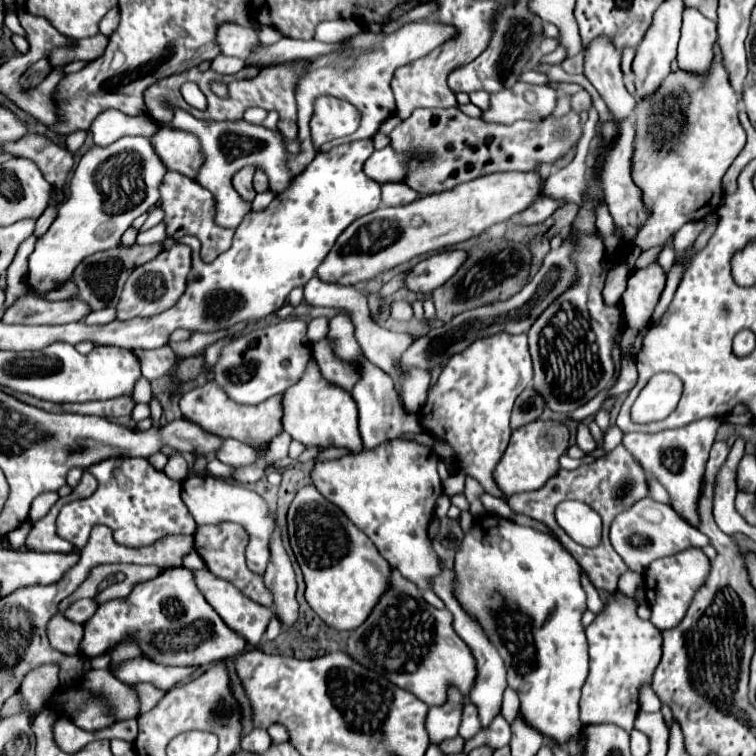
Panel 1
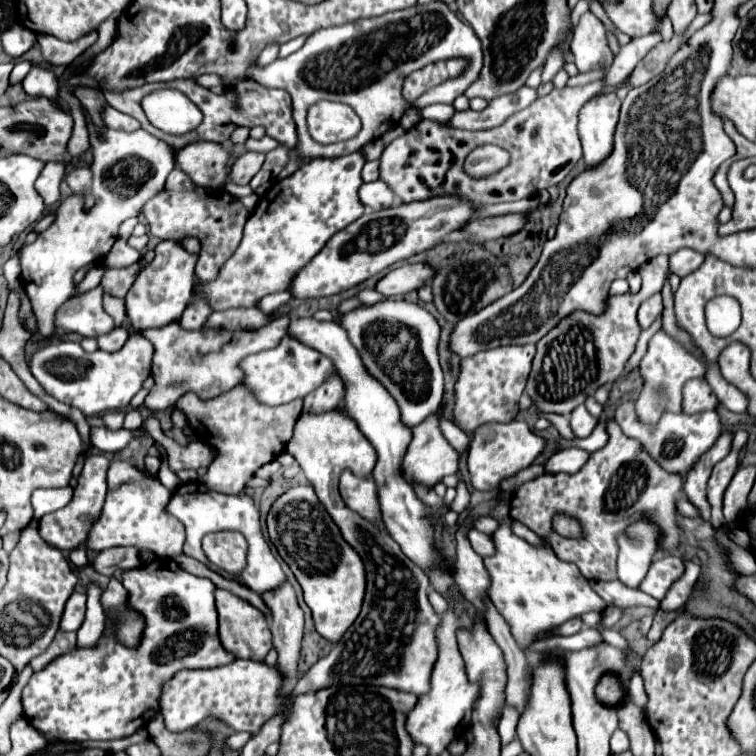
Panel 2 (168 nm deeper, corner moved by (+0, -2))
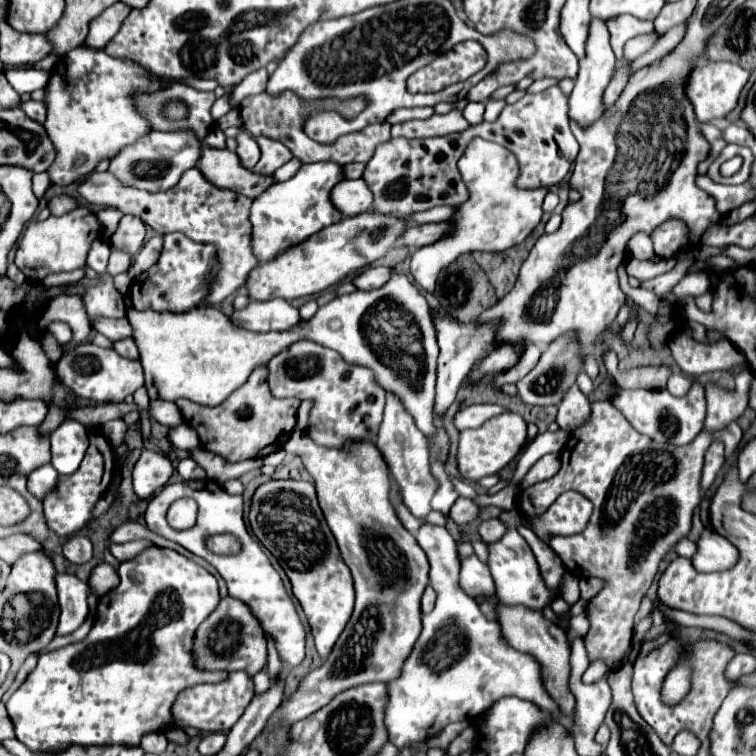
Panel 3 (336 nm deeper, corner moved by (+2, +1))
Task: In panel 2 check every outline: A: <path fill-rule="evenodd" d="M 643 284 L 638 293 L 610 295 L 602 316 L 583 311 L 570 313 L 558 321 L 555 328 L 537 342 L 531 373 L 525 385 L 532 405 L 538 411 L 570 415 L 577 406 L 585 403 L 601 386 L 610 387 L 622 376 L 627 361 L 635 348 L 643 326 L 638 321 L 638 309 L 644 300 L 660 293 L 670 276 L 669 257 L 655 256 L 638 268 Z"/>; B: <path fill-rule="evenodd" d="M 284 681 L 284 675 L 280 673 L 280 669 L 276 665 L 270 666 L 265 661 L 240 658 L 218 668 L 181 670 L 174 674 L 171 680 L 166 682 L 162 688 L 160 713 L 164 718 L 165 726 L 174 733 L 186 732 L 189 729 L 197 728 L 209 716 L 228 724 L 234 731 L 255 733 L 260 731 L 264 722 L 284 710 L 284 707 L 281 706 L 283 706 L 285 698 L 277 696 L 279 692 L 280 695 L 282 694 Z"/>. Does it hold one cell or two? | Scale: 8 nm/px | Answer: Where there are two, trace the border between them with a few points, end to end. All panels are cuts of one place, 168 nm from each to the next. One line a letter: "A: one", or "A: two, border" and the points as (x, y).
A: one
B: one

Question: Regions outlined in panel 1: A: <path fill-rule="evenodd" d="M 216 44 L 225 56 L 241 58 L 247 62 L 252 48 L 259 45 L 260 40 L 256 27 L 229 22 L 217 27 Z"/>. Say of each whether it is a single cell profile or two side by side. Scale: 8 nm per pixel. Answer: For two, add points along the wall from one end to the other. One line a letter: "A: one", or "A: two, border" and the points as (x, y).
A: one

